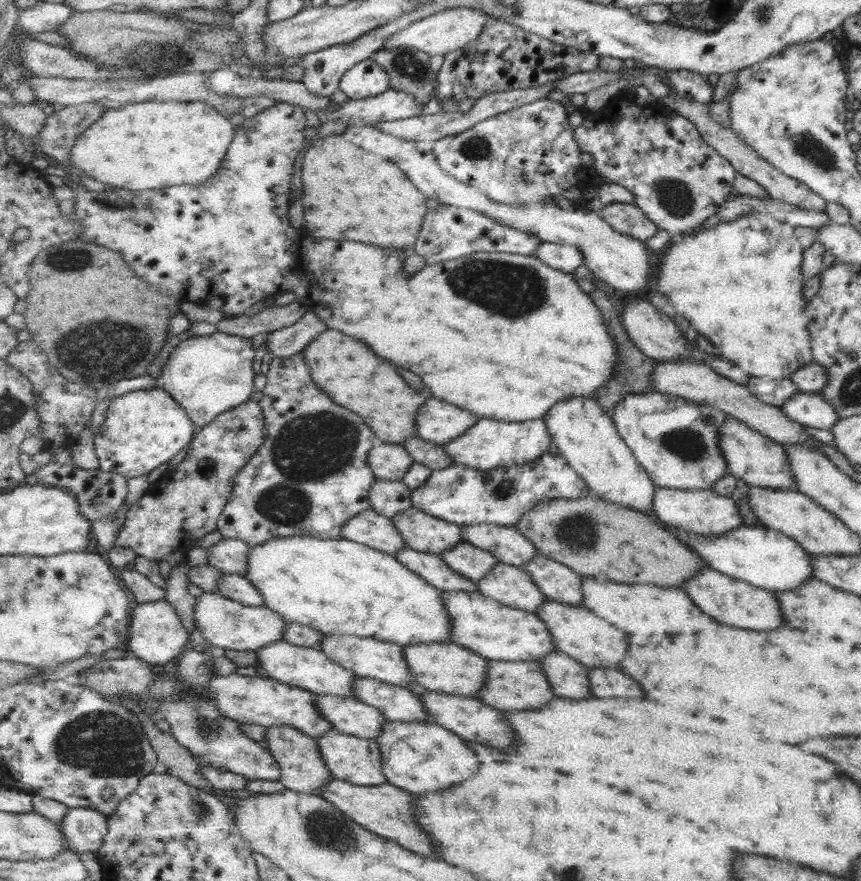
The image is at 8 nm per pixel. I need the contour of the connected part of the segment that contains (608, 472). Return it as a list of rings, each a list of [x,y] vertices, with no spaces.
[[[571,398],[557,402],[544,417],[551,438],[567,462],[590,486],[593,495],[638,512],[654,512],[658,485],[625,442],[610,414],[594,398]]]

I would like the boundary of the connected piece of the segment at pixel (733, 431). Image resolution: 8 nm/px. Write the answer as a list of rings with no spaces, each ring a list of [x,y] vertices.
[[[727,418],[723,425],[719,426],[718,439],[723,458],[726,459],[726,470],[735,478],[763,489],[794,491],[795,479],[791,476],[791,469],[787,465],[787,453],[782,445],[735,418]]]

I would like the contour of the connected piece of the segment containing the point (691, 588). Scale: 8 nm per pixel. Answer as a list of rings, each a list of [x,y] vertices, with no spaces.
[[[706,567],[699,570],[699,574],[691,582],[687,582],[680,588],[691,595],[691,599],[699,605],[699,609],[705,614],[711,614],[711,618],[715,618],[721,624],[743,628],[743,630],[766,632],[776,630],[778,627],[787,628],[781,617],[781,609],[775,595],[768,590],[763,590],[762,587],[751,586],[751,583],[743,579],[731,578],[731,575],[721,574],[719,571]]]

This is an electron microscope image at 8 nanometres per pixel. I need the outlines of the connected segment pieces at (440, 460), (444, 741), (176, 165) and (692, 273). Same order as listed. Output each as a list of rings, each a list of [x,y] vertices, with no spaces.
[[[419,437],[401,442],[401,445],[407,447],[415,462],[424,464],[433,470],[447,468],[454,464],[453,457],[447,453],[447,449],[436,442],[429,442]]]
[[[388,720],[383,734],[377,738],[377,741],[382,746],[384,774],[387,776],[387,782],[411,791],[415,795],[447,790],[461,782],[471,780],[481,770],[478,754],[471,749],[469,742],[462,735],[455,734],[455,731],[431,721],[397,722]]]
[[[137,102],[121,109],[110,108],[91,128],[82,132],[73,146],[71,161],[74,166],[83,169],[87,176],[131,191],[201,184],[218,173],[237,132],[231,119],[225,118],[207,102]]]
[[[747,211],[734,221],[715,225],[713,229],[699,228],[681,235],[671,234],[671,239],[659,252],[655,287],[669,297],[676,313],[685,315],[699,334],[711,342],[715,355],[736,363],[753,377],[789,379],[797,368],[812,362],[811,335],[807,333],[805,315],[807,301],[802,294],[803,251],[793,235],[792,226],[761,211]]]

